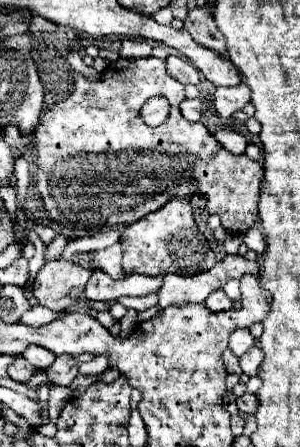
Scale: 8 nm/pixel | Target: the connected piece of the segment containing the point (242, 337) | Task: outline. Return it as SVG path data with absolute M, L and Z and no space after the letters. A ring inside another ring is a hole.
M236 329L230 337L230 349L238 357L242 357L252 345L254 345L254 337L250 335L248 329Z

